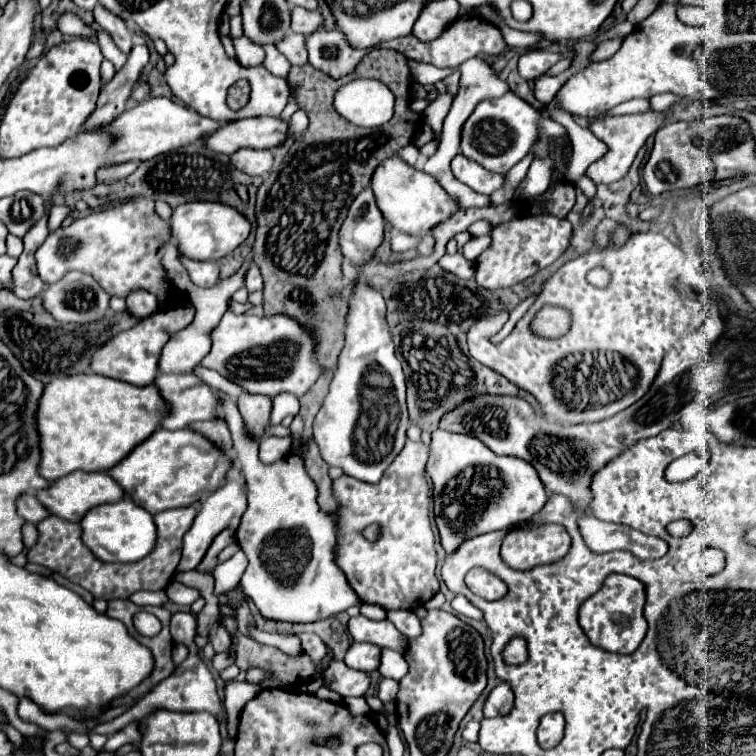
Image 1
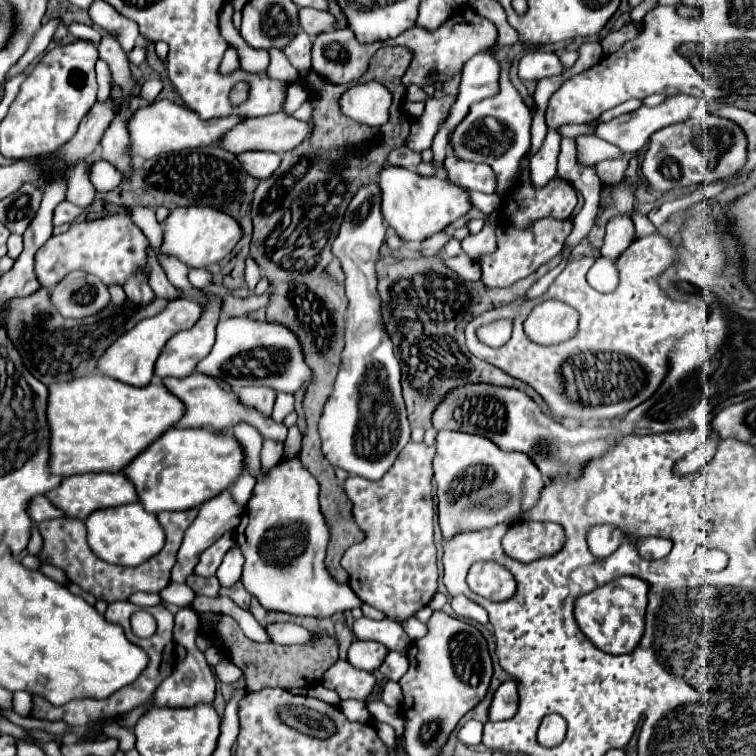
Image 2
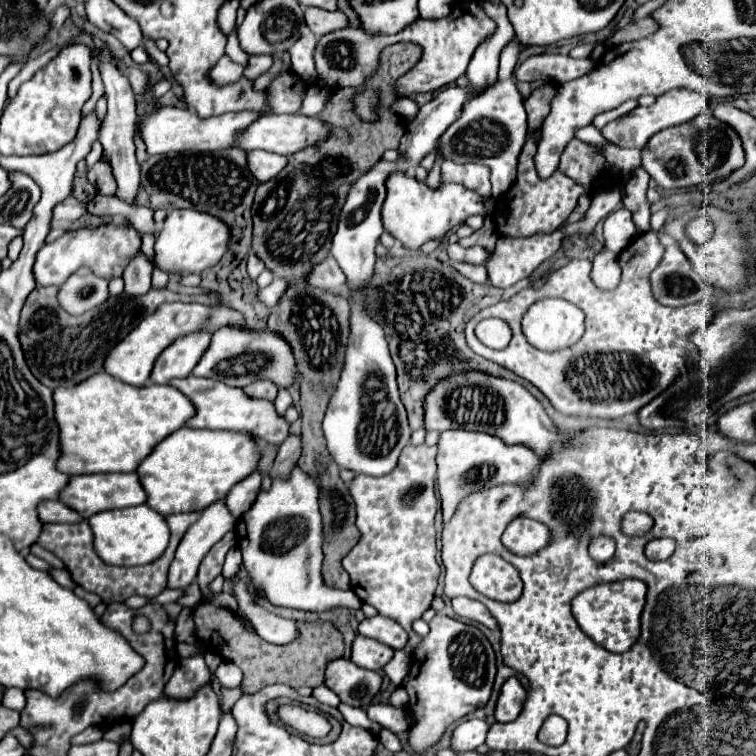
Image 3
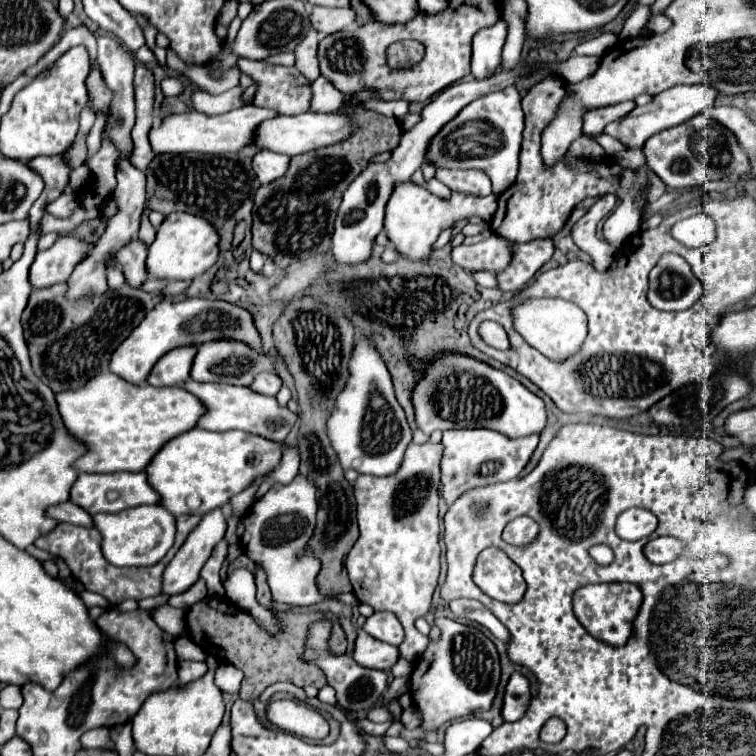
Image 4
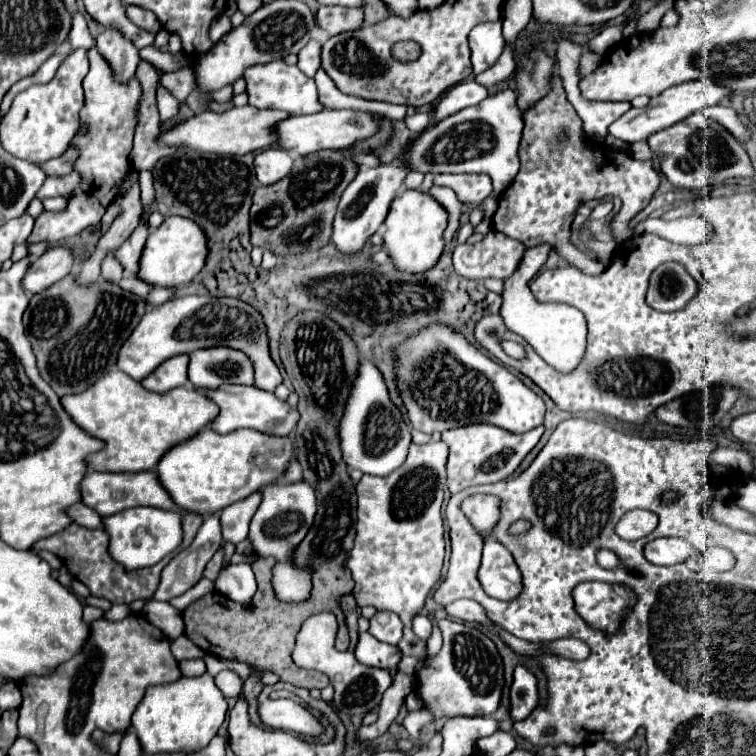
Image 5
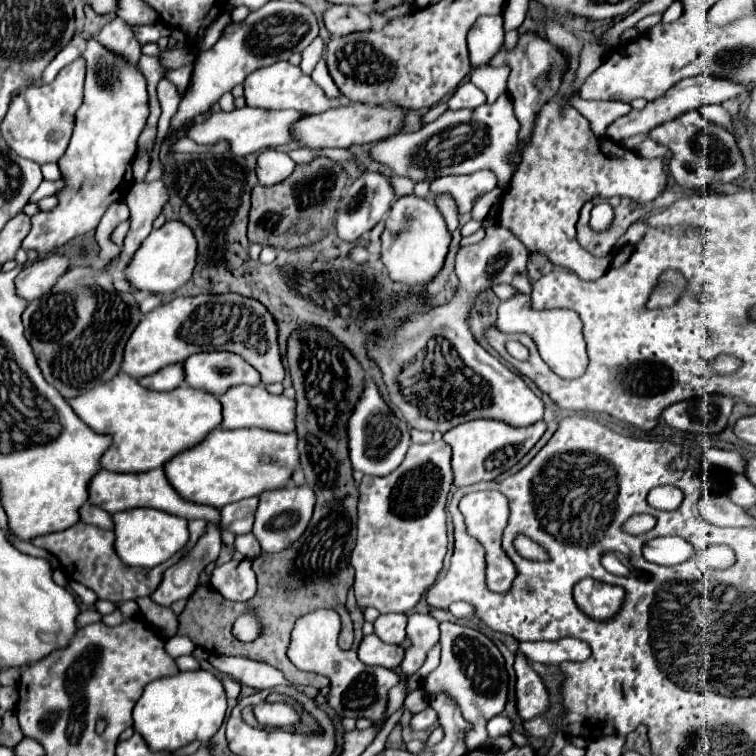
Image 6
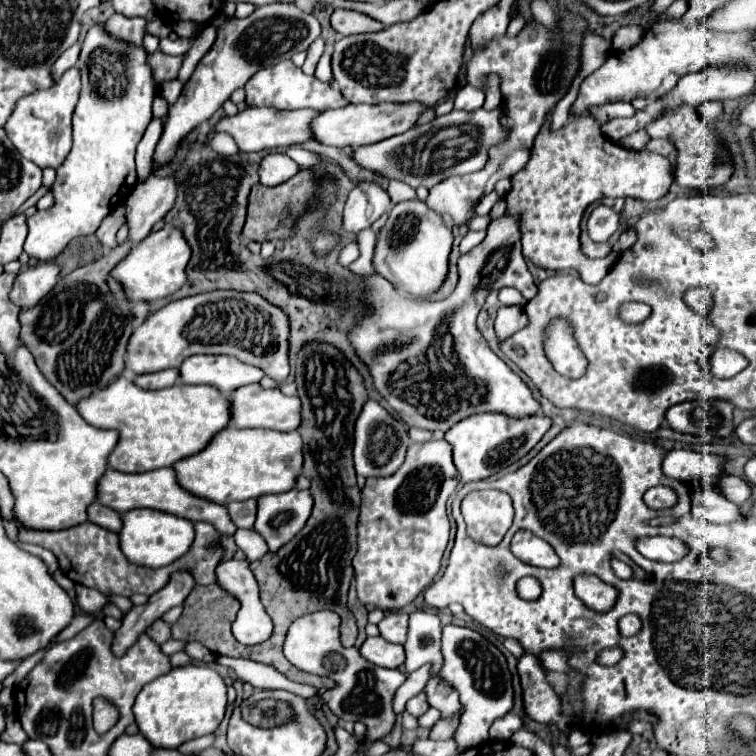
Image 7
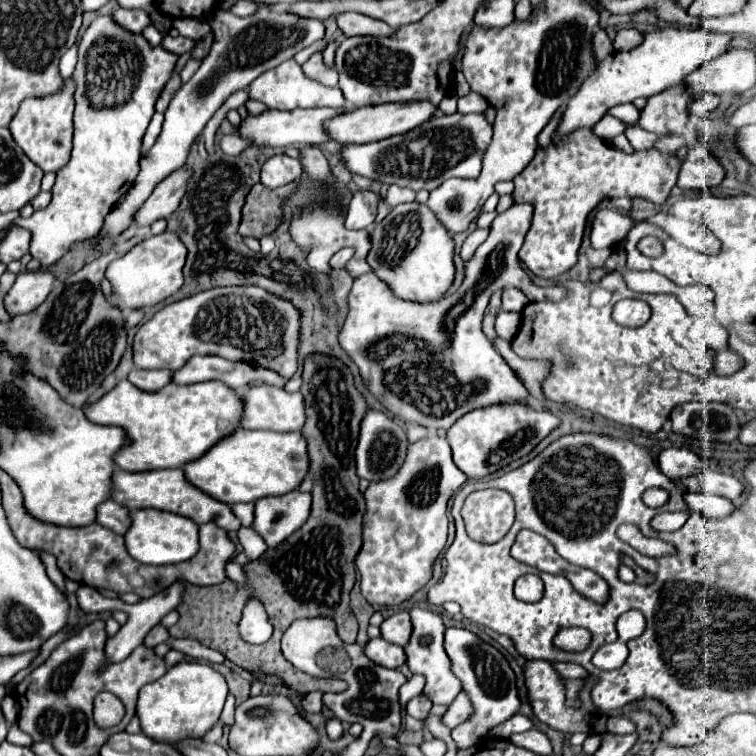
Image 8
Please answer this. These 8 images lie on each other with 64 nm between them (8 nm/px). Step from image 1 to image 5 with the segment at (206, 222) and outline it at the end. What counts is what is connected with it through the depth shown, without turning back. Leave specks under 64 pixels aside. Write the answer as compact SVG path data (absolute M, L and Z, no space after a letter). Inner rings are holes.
M168 216L160 228L152 230L148 236L140 258L138 278L154 286L178 288L192 282L192 278L200 274L204 260L208 260L208 236L204 236L204 230L194 220L186 220L184 216Z

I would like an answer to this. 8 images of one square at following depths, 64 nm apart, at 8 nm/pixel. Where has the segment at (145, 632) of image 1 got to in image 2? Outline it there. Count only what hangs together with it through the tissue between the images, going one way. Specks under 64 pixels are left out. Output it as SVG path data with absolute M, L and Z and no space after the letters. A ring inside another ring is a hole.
M143 610L135 612L130 622L133 634L141 638L151 637L157 628L154 617Z

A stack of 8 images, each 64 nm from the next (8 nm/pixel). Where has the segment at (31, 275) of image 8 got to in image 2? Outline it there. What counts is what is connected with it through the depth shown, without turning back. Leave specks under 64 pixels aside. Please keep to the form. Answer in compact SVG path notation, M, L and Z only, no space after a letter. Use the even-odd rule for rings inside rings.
M128 210L118 214L108 214L98 220L82 220L72 224L66 232L52 236L38 252L36 252L36 276L42 286L50 288L58 284L68 272L84 270L110 286L124 286L134 274L142 272L150 278L148 264L148 248L150 242L144 232L132 222Z

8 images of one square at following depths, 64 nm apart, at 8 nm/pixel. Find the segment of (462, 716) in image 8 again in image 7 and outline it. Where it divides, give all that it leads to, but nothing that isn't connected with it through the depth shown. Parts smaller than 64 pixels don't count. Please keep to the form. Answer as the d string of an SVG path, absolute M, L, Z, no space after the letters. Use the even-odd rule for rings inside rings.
M452 718L452 720L438 720L430 732L430 738L432 740L444 740L448 736L454 734L454 728L458 726L458 720Z

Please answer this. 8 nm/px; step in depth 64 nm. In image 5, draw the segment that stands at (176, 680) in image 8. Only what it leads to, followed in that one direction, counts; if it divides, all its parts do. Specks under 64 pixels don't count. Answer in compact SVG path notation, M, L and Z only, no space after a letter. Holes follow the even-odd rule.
M206 672L200 678L180 678L172 684L150 686L140 706L132 714L132 728L146 754L158 752L184 752L192 754L206 748L208 742L218 734L224 722L228 704L214 678Z

